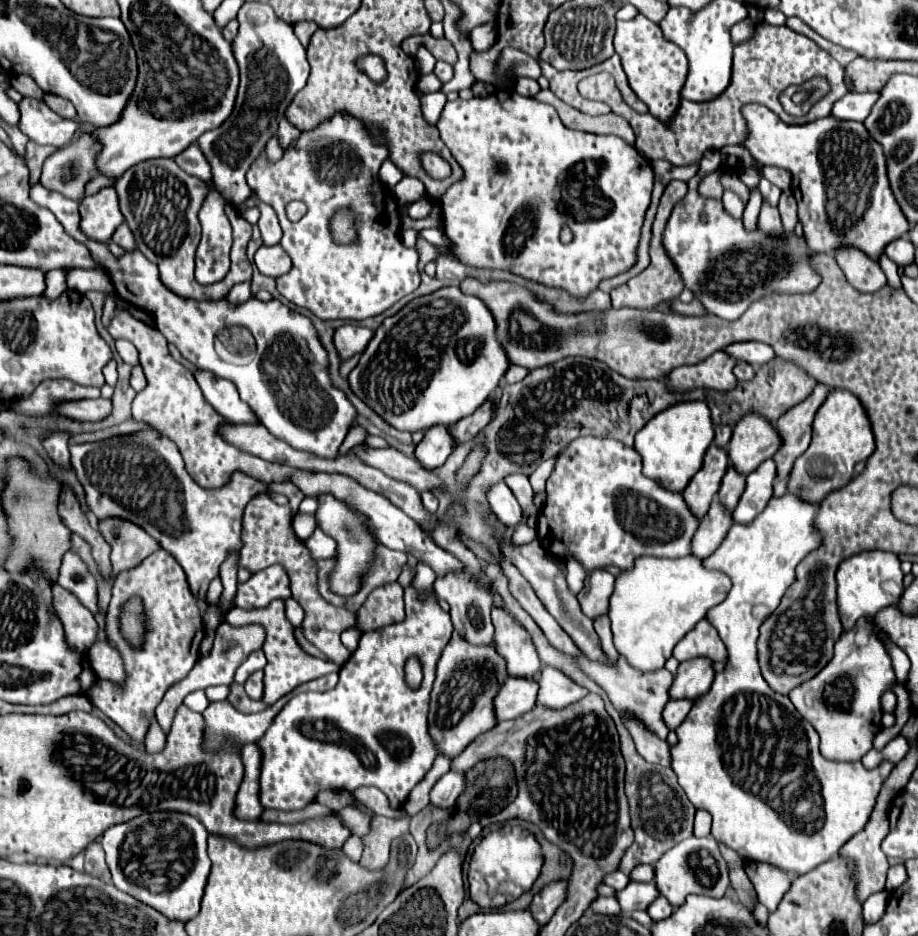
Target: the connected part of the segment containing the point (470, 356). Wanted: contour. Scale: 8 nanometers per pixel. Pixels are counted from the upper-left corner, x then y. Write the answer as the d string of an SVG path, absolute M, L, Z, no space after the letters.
M443 287L407 303L399 313L387 317L367 349L361 353L357 367L349 373L351 391L367 403L381 419L399 431L427 431L435 425L451 425L471 415L495 391L505 375L509 361L495 341L495 321L483 301L465 295L459 287Z

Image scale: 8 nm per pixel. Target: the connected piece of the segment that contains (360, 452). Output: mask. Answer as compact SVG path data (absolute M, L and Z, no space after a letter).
M359 443L351 449L351 453L357 455L363 463L383 471L385 475L413 485L417 491L431 491L441 485L441 481L435 475L431 475L431 471L423 469L413 457L407 457L393 447L375 449L365 443Z

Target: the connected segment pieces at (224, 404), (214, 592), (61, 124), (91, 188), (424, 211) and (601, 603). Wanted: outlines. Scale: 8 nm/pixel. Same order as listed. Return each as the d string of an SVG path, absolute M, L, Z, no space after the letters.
M197 371L195 379L205 399L221 417L229 419L231 423L259 423L259 417L239 399L237 389L231 387L227 381L217 379L207 371Z
M215 577L215 579L211 581L211 585L209 585L209 589L207 589L207 597L205 597L205 599L207 599L207 605L217 603L217 599L219 599L221 591L223 591L223 585L221 585L219 577Z
M25 97L19 103L19 111L21 111L19 129L31 141L35 141L39 145L65 147L71 141L71 137L73 137L73 133L77 129L75 121L61 119L57 113L53 113L45 105L45 101Z
M93 177L89 179L87 187L85 187L85 195L91 195L91 193L97 193L101 187L107 187L107 185L113 185L113 181L107 181L107 177Z
M419 199L407 207L407 215L413 219L425 219L431 213L431 203L427 199Z
M595 569L587 573L585 579L585 587L581 589L581 593L577 595L581 611L589 617L589 619L597 619L601 615L607 613L609 609L609 597L613 591L613 581L615 577L603 569Z

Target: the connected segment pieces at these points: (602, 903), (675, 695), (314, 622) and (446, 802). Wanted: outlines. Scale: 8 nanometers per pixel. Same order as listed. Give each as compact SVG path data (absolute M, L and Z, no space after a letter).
M604 883L598 887L598 897L589 905L591 913L619 913L619 903L615 897L608 896L608 886Z
M697 657L697 659L689 659L683 661L677 669L677 675L671 683L669 689L669 699L689 699L695 701L699 695L707 693L707 689L711 687L713 681L713 667L709 659Z
M263 491L259 495L255 495L247 507L245 513L251 515L251 525L247 525L247 543L243 545L243 553L239 557L239 567L257 573L261 569L267 569L271 565L281 565L285 569L285 573L289 575L291 581L291 597L303 607L305 611L305 619L301 623L303 635L309 643L313 643L317 649L321 649L329 661L343 665L345 659L351 655L343 643L339 641L339 633L345 631L347 627L355 625L355 615L347 609L341 607L333 607L327 601L323 601L323 597L317 593L317 565L313 561L313 557L309 555L307 547L297 541L289 529L291 523L291 507L285 505L277 505L269 491Z
M449 771L433 785L429 801L439 809L449 809L455 805L455 799L463 793L463 787L465 787L465 775Z

